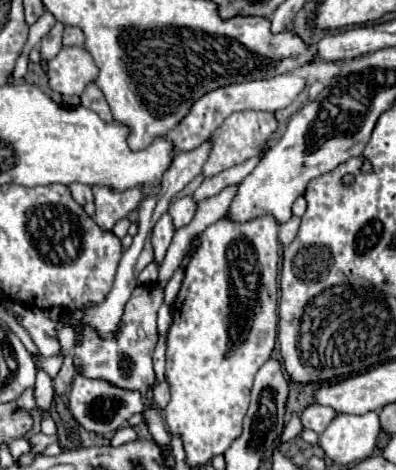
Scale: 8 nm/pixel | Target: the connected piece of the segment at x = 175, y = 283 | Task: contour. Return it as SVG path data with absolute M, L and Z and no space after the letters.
M178 268L176 274L170 278L170 282L168 282L168 286L166 286L166 300L164 300L164 302L166 302L168 306L174 302L176 294L178 294L178 290L180 290L182 278L184 278L184 272L182 272L182 268Z

